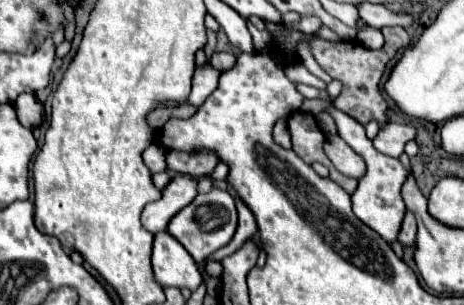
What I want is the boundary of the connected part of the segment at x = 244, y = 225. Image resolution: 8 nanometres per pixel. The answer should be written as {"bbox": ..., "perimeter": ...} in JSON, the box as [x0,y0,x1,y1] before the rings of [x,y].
{"bbox":[206,197,257,262],"perimeter":[[[235,197],[235,205],[237,205],[237,211],[239,211],[239,227],[237,227],[233,239],[227,243],[227,247],[217,249],[215,253],[211,253],[206,262],[213,261],[213,259],[219,259],[219,261],[221,261],[223,257],[235,253],[247,239],[255,237],[255,233],[257,233],[257,223],[255,223],[255,217],[253,217],[251,209],[249,209],[239,197]]]}

